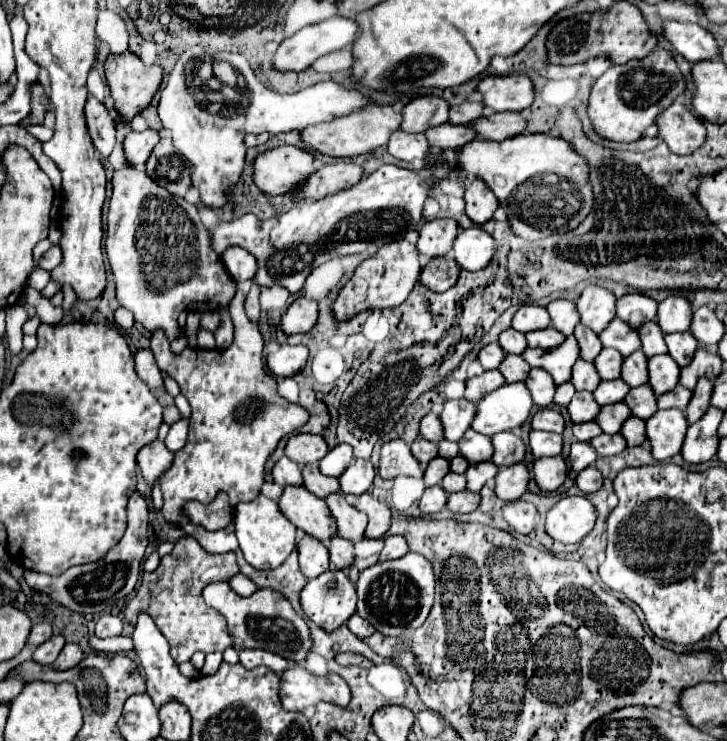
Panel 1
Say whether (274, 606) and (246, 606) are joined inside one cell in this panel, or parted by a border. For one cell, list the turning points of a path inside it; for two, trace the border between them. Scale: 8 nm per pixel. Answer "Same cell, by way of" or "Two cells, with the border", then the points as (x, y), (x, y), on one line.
Same cell, by way of (258, 604)

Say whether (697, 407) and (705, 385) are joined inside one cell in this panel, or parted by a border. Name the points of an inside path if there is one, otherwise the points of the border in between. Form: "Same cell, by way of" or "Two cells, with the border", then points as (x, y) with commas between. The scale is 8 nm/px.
Same cell, by way of (704, 397)

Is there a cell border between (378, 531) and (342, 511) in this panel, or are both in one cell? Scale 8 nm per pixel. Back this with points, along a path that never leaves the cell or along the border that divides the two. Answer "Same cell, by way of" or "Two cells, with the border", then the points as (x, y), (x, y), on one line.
Two cells, with the border (346, 496), (345, 499), (349, 505), (367, 514), (368, 523), (364, 532), (364, 538)

